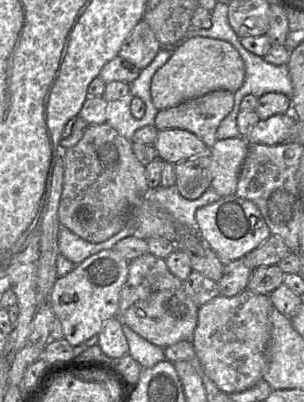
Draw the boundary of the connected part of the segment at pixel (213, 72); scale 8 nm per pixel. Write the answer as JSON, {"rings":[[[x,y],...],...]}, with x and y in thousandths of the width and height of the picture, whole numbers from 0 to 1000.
{"rings":[[[648,90],[569,124],[559,147],[510,179],[497,199],[497,241],[523,276],[714,224],[773,231],[803,197],[806,159],[770,114],[737,100]]]}

